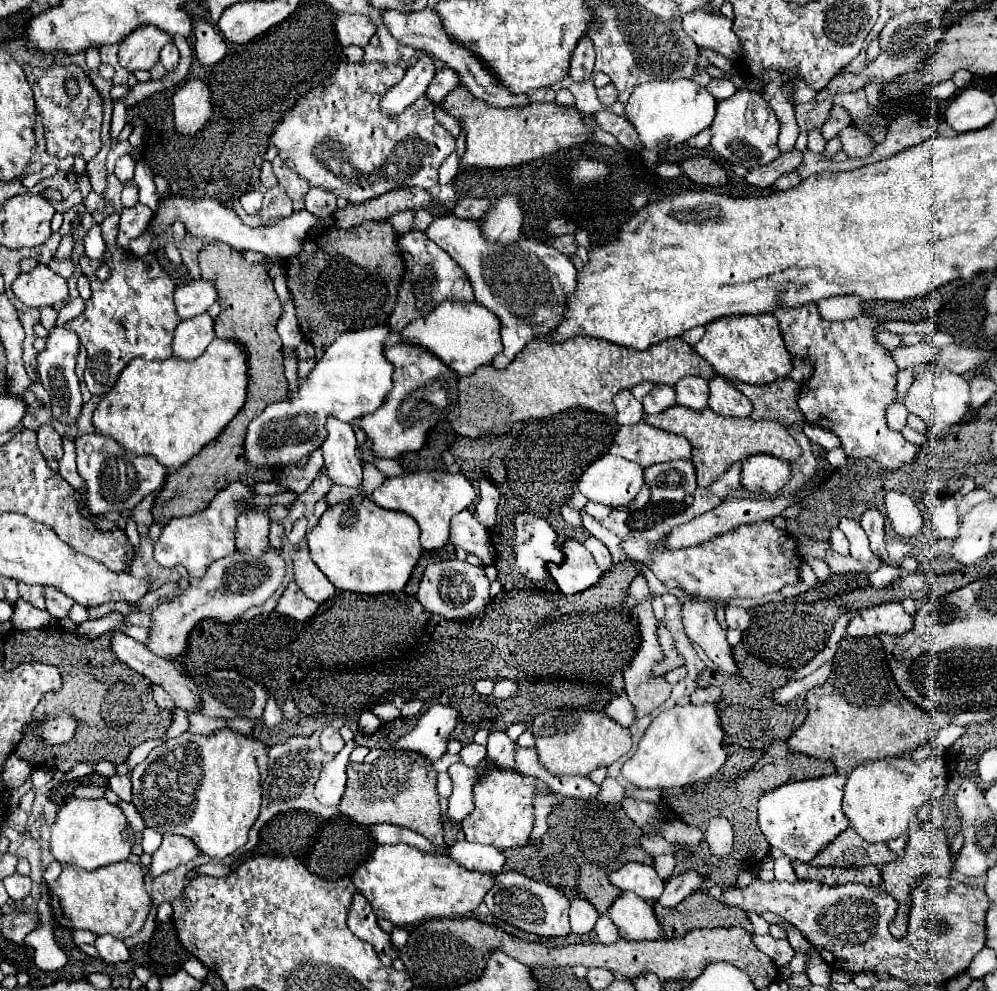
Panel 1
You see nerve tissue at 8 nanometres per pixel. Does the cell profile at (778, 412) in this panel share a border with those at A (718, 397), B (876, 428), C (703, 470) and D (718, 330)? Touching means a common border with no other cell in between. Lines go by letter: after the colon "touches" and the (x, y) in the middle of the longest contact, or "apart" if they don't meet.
A: touches (743, 394)
B: touches (799, 405)
C: touches (768, 419)
D: touches (758, 384)

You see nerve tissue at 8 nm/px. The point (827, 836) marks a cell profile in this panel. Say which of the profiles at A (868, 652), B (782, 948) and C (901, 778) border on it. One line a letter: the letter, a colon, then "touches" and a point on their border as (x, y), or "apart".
A: touches (840, 773)
B: apart
C: touches (841, 802)

